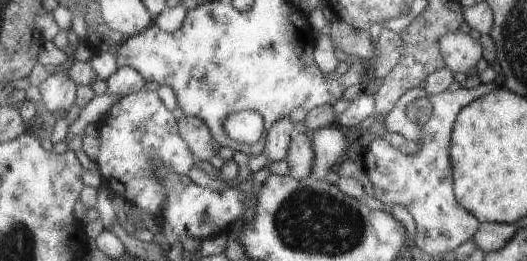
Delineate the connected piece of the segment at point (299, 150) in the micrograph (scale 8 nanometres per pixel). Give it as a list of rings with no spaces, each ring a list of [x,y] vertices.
[[[310,133],[297,134],[290,143],[286,161],[289,174],[294,178],[302,180],[310,177],[315,155],[311,137]]]

